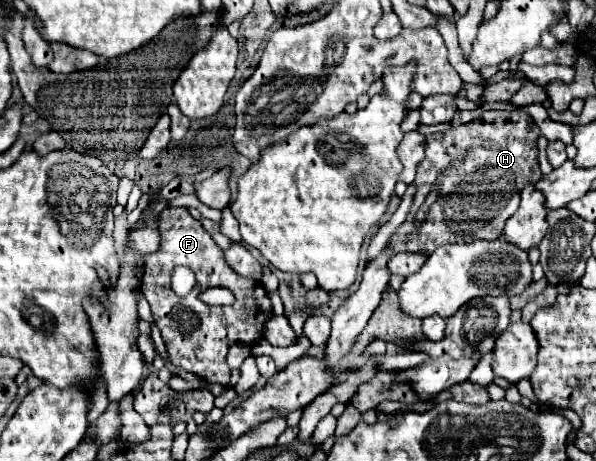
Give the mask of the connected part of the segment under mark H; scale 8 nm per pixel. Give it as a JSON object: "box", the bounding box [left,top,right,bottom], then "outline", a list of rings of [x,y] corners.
{"box":[386,109,542,257],"outline":[[[520,109],[484,111],[472,123],[426,135],[426,155],[416,169],[416,193],[406,223],[416,221],[416,211],[430,191],[436,191],[438,199],[418,229],[400,227],[388,239],[386,247],[394,253],[420,253],[430,257],[436,247],[446,243],[500,239],[504,223],[518,211],[520,191],[542,177],[536,147],[538,135],[540,129],[536,123]]]}

